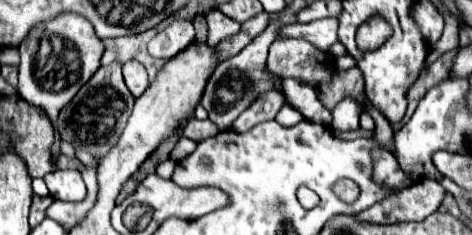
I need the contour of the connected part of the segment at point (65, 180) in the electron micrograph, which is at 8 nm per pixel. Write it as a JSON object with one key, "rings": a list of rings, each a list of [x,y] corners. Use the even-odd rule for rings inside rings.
{"rings":[[[61,169],[51,171],[45,177],[49,193],[61,201],[83,201],[87,195],[87,187],[83,183],[81,171],[77,169]]]}

